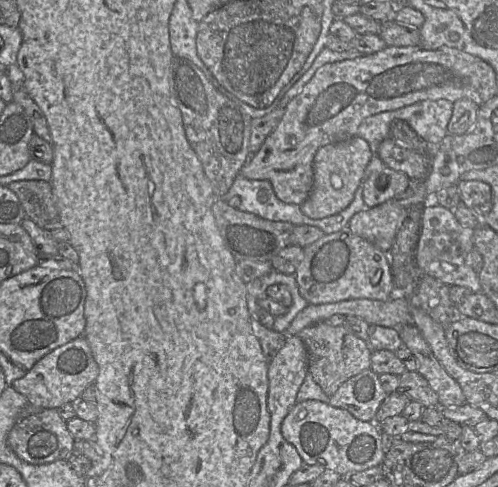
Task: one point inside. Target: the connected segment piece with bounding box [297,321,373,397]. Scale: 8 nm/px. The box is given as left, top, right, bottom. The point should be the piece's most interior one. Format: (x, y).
(335, 354)

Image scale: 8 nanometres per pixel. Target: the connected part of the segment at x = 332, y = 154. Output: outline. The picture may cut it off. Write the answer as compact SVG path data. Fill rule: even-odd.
M359 136L319 148L313 162L312 191L301 205L302 212L309 218L322 219L338 214L347 208L355 197L371 158L372 151L369 143Z

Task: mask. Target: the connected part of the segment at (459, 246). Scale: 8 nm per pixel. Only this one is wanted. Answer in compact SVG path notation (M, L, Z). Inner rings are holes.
M435 202L423 205L421 233L415 250L415 265L422 275L434 277L449 286L463 286L471 292L482 292L478 273L467 264L467 257L474 248L474 230L462 226L452 210L444 208Z

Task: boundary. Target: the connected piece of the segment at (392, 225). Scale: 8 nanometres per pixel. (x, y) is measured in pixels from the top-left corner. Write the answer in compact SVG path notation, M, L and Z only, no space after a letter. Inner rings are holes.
M385 202L356 213L346 229L389 254L398 230L406 216L406 208Z

